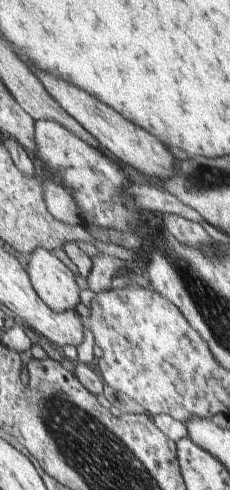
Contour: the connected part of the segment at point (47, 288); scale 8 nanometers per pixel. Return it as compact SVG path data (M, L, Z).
M38 248L28 257L28 274L31 276L32 284L40 298L48 303L49 307L56 312L70 312L74 310L76 304L80 303L80 286L76 284L74 272L60 260L56 258L52 251L45 248Z

